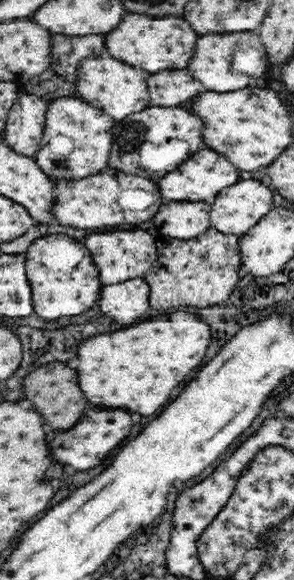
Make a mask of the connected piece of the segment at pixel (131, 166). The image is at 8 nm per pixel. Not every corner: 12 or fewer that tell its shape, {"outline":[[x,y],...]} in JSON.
{"outline":[[148,106],[115,121],[108,167],[148,176],[138,150],[150,142],[200,144],[200,120],[178,107]]}

